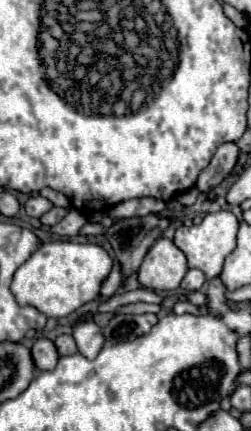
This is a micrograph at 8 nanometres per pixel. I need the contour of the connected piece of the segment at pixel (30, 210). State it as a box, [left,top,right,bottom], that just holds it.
[24,195,52,217]

